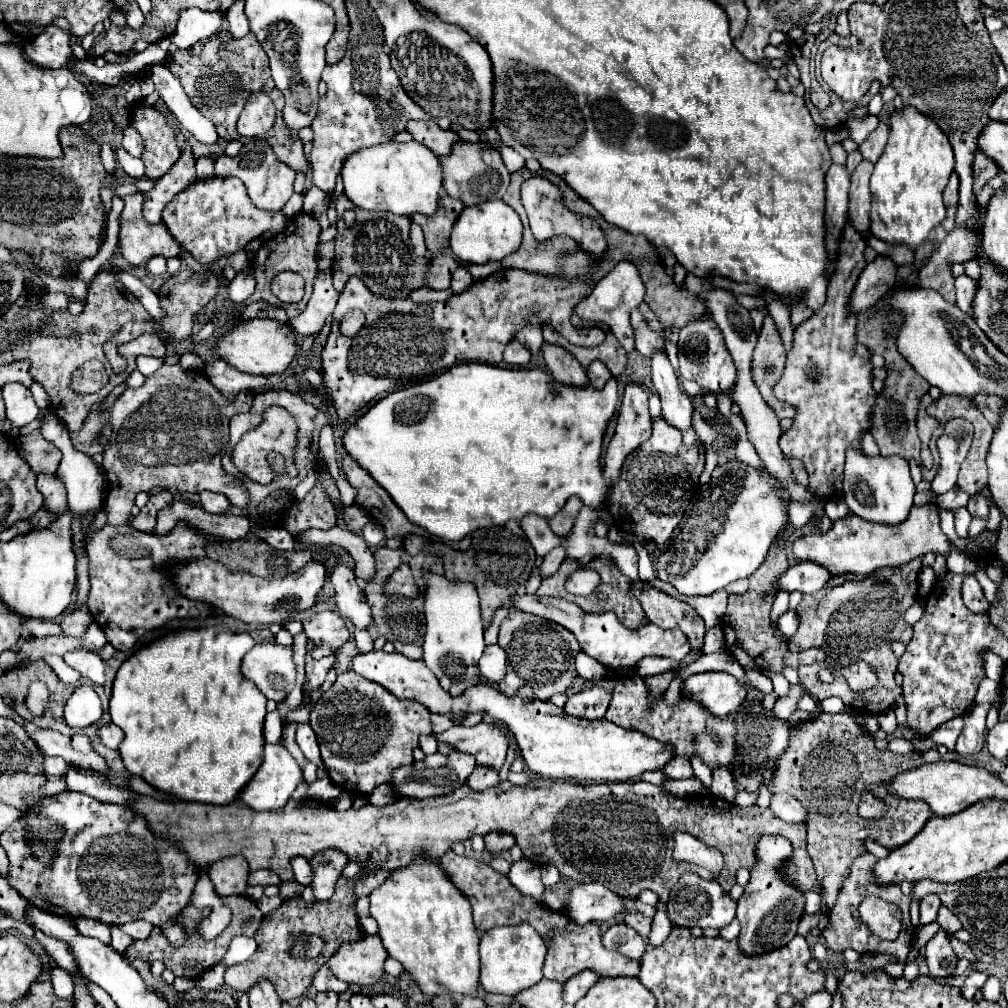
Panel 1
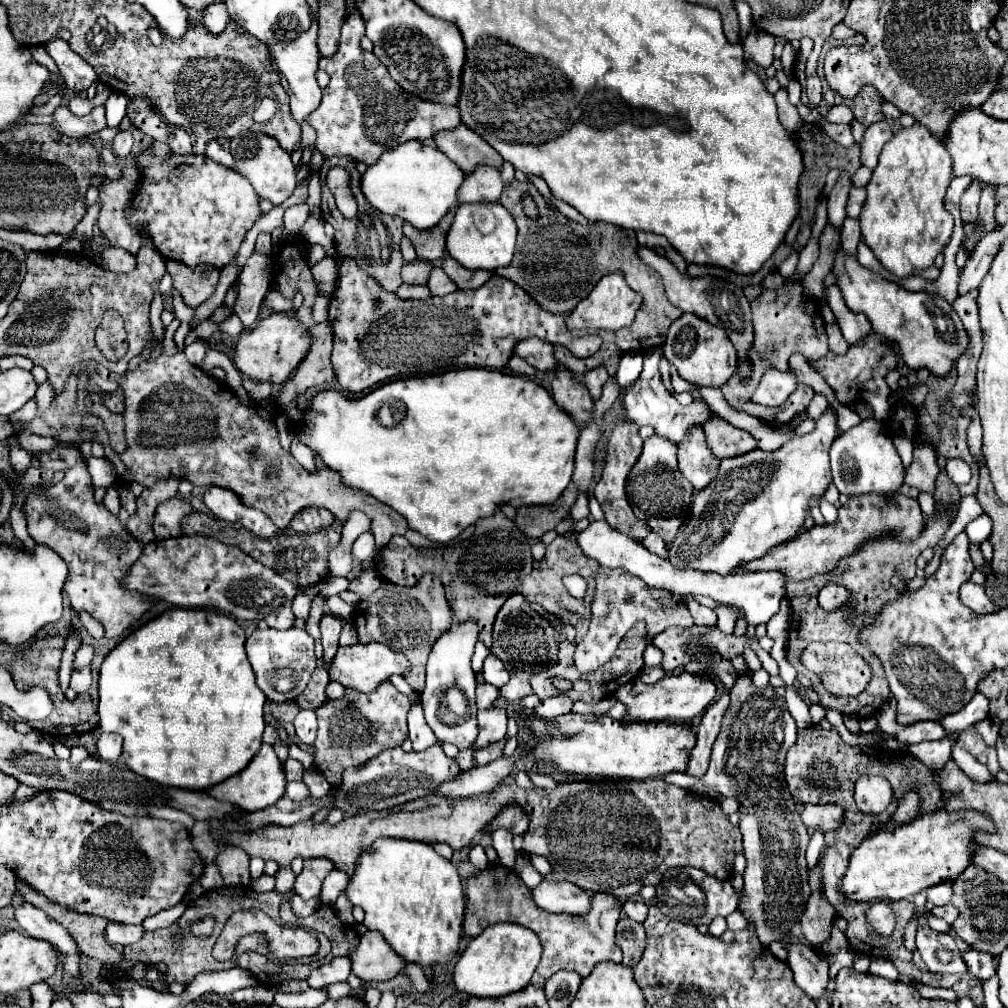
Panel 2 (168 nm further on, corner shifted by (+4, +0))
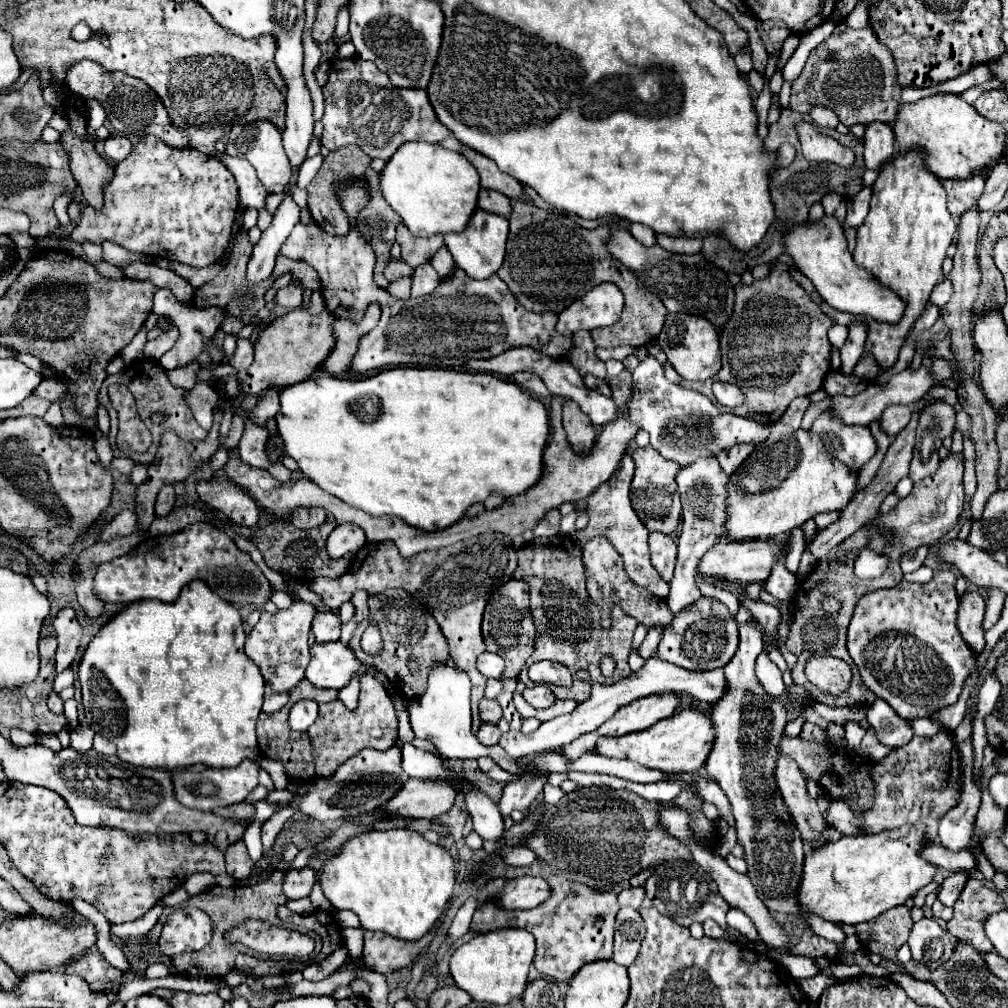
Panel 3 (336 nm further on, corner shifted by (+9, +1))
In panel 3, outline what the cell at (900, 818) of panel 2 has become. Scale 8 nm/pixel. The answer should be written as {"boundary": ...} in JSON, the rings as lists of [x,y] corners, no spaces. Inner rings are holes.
{"boundary":[[[943,728],[931,738],[913,736],[903,748],[891,750],[883,760],[871,768],[871,780],[875,784],[873,808],[861,814],[853,814],[847,802],[833,802],[827,810],[827,824],[843,836],[853,834],[877,834],[903,824],[923,822],[923,838],[935,842],[941,816],[951,810],[961,796],[961,756],[955,746],[951,730]]]}

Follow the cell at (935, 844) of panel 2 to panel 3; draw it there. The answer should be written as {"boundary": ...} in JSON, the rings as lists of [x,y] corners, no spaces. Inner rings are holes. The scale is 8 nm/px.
{"boundary":[[[903,826],[869,836],[841,836],[839,840],[829,840],[819,848],[807,848],[807,856],[803,862],[803,880],[797,892],[797,904],[803,904],[803,912],[817,914],[823,920],[835,924],[859,924],[873,920],[885,910],[903,904],[919,888],[927,886],[933,880],[937,866],[929,864],[919,856],[919,850],[923,846],[923,832],[915,828],[909,830],[907,826]]]}

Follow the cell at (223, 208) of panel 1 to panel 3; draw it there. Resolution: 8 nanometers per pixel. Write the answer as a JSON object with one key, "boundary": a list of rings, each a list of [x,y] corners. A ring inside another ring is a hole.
{"boundary":[[[145,136],[139,144],[135,144],[129,158],[119,162],[113,170],[113,178],[103,188],[103,208],[89,208],[89,204],[83,206],[79,226],[71,234],[75,242],[91,240],[95,244],[101,244],[103,240],[111,240],[125,250],[183,262],[195,268],[203,268],[221,260],[221,252],[229,242],[235,222],[239,192],[233,174],[219,158],[207,156],[193,148],[171,148],[155,136]]]}

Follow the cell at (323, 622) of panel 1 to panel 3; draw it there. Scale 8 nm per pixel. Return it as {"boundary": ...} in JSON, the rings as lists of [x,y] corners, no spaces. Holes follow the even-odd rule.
{"boundary":[[[327,610],[327,612],[317,612],[311,632],[315,634],[317,642],[335,642],[341,636],[341,620],[339,614]]]}

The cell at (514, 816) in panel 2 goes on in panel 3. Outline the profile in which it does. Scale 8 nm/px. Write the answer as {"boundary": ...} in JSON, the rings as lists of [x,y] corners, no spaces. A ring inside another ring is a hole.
{"boundary":[[[529,772],[529,774],[523,774],[521,778],[509,782],[503,790],[503,798],[499,802],[499,810],[501,814],[511,814],[511,810],[521,810],[521,812],[527,812],[531,802],[535,798],[541,796],[543,792],[543,786],[547,784],[547,774],[549,772]]]}

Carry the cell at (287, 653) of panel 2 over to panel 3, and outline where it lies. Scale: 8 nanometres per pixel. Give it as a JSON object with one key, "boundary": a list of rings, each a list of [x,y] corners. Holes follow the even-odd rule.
{"boundary":[[[295,600],[289,608],[279,610],[275,614],[263,612],[261,620],[251,630],[245,642],[245,652],[255,664],[259,664],[265,682],[275,692],[289,692],[293,686],[299,684],[299,680],[303,680],[303,672],[311,658],[307,636],[309,636],[309,628],[315,614],[317,610],[313,608],[313,604]]]}

